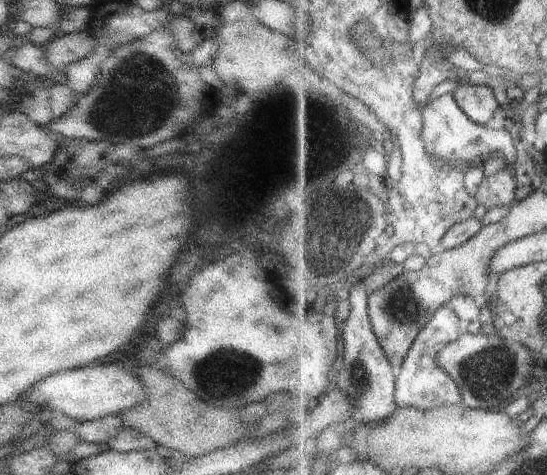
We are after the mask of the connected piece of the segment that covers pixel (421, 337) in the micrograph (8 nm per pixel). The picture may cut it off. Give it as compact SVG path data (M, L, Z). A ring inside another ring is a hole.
M445 303L432 319L425 325L423 331L417 335L416 342L412 344L405 362L396 371L396 404L399 407L415 407L429 410L444 405L458 405L463 402L463 396L457 381L438 363L437 354L449 343L453 343L463 335L461 330L461 317Z

